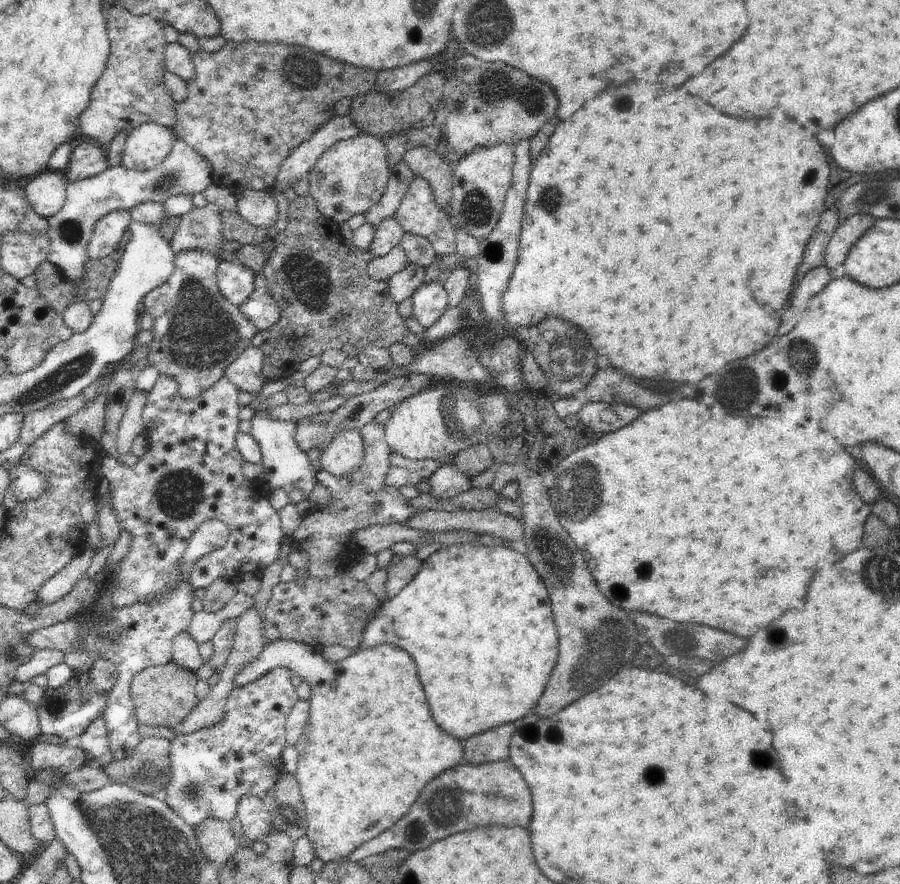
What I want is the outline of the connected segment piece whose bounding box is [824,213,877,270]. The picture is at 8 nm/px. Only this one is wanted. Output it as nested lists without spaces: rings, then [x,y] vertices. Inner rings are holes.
[[[858,213],[848,217],[832,235],[825,252],[826,268],[834,268],[843,264],[846,255],[854,243],[877,221],[877,218],[866,213]]]

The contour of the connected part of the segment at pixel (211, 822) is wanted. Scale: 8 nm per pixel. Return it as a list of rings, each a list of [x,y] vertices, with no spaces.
[[[209,818],[203,820],[194,832],[196,840],[211,863],[223,865],[235,852],[242,848],[244,841],[234,837],[228,821]]]

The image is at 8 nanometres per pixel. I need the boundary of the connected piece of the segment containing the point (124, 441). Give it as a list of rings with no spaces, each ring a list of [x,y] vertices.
[[[134,390],[129,400],[126,412],[120,421],[115,445],[120,455],[131,451],[134,439],[145,429],[142,422],[143,408],[146,404],[147,394]]]

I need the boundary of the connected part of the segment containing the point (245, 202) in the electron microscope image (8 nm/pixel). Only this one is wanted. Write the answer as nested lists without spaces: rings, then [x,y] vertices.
[[[246,189],[237,196],[237,213],[257,227],[274,226],[278,218],[278,207],[272,190]]]

